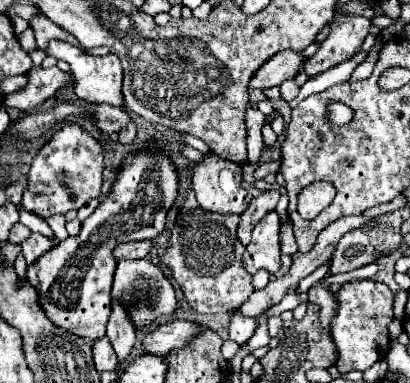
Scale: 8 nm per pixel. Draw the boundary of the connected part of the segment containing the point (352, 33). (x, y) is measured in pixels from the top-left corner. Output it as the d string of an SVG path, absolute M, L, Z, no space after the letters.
M356 15L336 17L336 23L332 25L328 39L320 45L318 53L306 59L304 73L314 77L352 59L360 51L360 45L368 35L370 25L372 21L366 17L356 17Z

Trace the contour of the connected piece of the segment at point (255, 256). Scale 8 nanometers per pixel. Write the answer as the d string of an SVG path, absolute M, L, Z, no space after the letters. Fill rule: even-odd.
M276 211L268 213L260 225L256 225L252 233L252 241L244 251L242 263L244 269L254 275L256 271L264 269L270 275L274 275L280 269L280 241L278 241L278 231L280 231L280 219Z

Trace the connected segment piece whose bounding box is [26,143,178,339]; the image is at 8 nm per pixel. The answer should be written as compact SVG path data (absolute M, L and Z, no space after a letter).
M148 143L132 145L128 157L116 173L110 193L100 201L98 209L82 221L76 237L68 237L44 253L34 265L28 267L26 279L38 291L40 305L46 317L78 335L100 339L106 335L110 317L110 289L116 269L112 255L118 243L154 239L166 227L166 215L178 197L178 171L172 159L160 153L160 147Z

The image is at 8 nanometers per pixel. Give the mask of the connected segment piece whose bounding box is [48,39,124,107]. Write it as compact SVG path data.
M50 41L48 45L48 55L62 59L70 65L72 77L74 77L74 93L90 103L108 103L108 105L116 105L122 107L124 105L124 97L122 97L122 65L120 59L110 53L106 57L92 57L86 51L82 51L80 47L74 47L70 43L64 41Z

